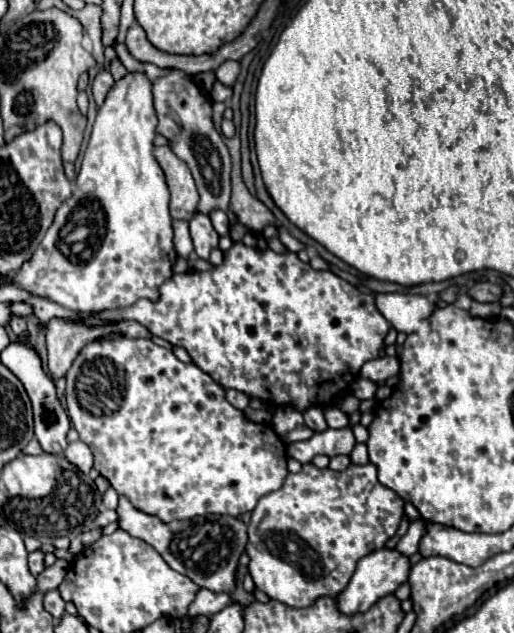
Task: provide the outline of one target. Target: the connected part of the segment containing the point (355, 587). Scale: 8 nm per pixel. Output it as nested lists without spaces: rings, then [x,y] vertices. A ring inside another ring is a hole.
[[[379,549],[379,551],[373,551],[371,555],[363,557],[359,563],[357,563],[357,569],[349,581],[349,585],[335,597],[337,601],[337,609],[339,613],[345,613],[345,615],[353,615],[353,613],[365,613],[369,611],[381,597],[387,597],[391,593],[397,591],[399,585],[403,585],[409,577],[409,569],[411,569],[411,563],[407,557],[403,557],[399,551],[389,551],[389,549]]]

